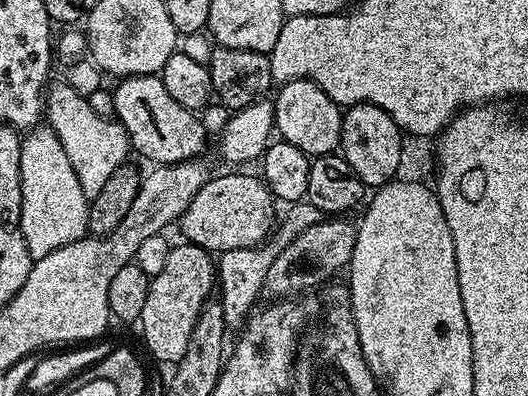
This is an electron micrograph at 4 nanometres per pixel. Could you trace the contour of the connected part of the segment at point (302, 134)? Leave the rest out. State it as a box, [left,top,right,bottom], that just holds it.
[273,78,343,156]

